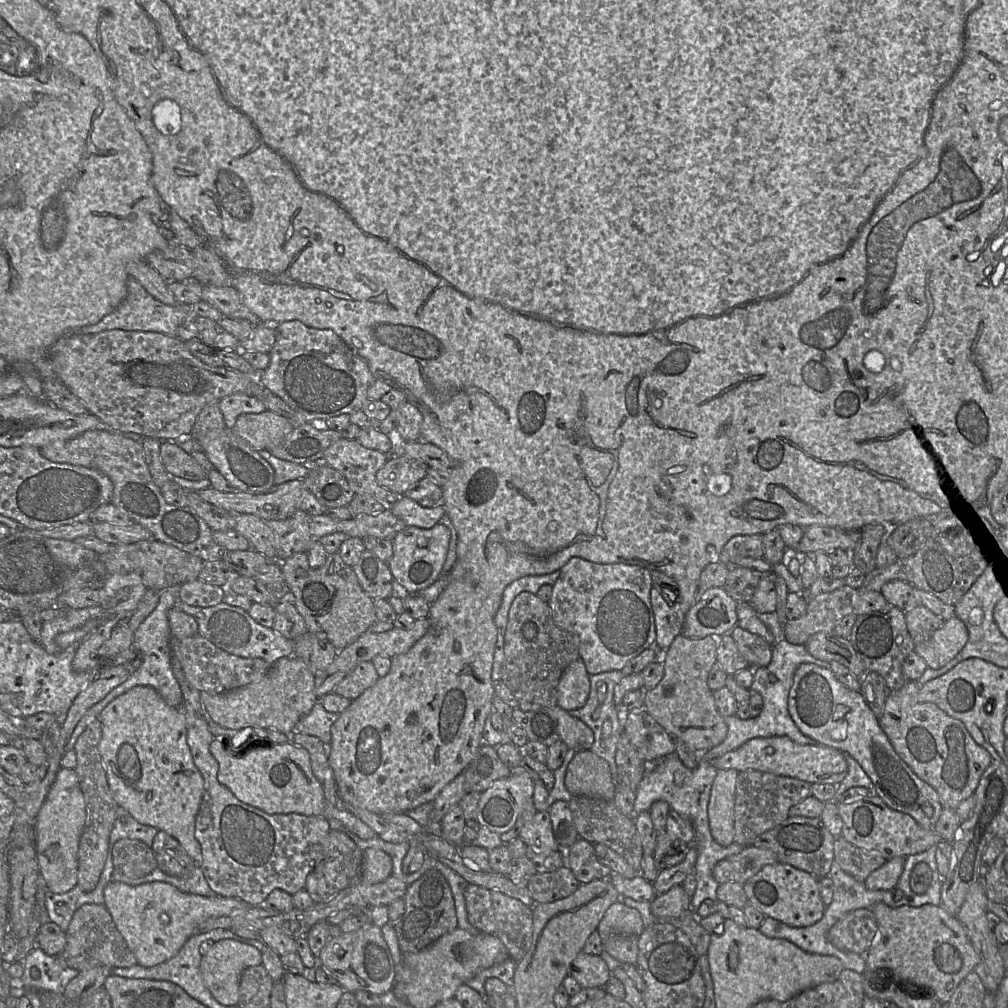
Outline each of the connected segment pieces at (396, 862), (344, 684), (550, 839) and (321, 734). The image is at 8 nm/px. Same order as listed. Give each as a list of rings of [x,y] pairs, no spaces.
[[[336,819],[328,820],[331,830],[336,830],[345,833],[363,852],[369,848],[380,849],[387,853],[392,860],[392,876],[397,879],[401,879],[409,886],[415,881],[420,879],[417,872],[404,875],[402,872],[402,862],[404,857],[407,855],[410,844],[408,842],[392,843],[383,840],[379,836],[371,839],[361,839],[351,831],[349,831],[341,822]]]
[[[372,661],[359,663],[335,687],[334,691],[340,696],[351,699],[358,698],[364,691],[372,687],[379,679],[379,675]]]
[[[538,811],[521,829],[519,837],[534,849],[561,851],[553,835],[548,811]]]
[[[318,701],[313,706],[311,711],[299,720],[299,722],[295,726],[295,731],[293,731],[291,735],[295,732],[300,732],[303,734],[314,736],[320,739],[326,745],[326,747],[328,747],[331,742],[331,727],[334,724],[334,722],[336,722],[338,717],[339,714],[328,712],[321,704],[321,701]]]

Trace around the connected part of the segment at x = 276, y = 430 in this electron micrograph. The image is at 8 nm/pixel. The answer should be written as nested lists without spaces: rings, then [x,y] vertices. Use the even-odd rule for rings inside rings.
[[[265,410],[259,414],[240,415],[230,432],[257,451],[271,451],[289,436],[295,426],[287,418]]]

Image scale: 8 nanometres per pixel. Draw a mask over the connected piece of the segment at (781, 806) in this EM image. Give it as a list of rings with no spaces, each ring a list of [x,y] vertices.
[[[758,770],[740,771],[735,791],[734,842],[748,847],[764,832],[774,828],[789,817],[792,806],[811,794],[811,783]]]

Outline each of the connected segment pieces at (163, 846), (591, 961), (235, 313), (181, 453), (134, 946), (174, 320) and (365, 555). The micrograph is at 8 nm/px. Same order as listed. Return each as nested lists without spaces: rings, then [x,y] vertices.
[[[159,830],[151,846],[158,868],[170,876],[188,877],[197,866],[177,839]]]
[[[581,951],[573,960],[569,975],[578,982],[581,988],[605,988],[611,972],[600,956]]]
[[[201,285],[202,300],[217,308],[224,316],[244,319],[253,325],[259,325],[261,320],[243,303],[242,297],[234,286],[216,287]]]
[[[162,442],[160,457],[165,470],[170,476],[180,477],[191,481],[200,481],[207,477],[207,472],[193,458],[177,444]]]
[[[114,880],[104,888],[104,905],[128,948],[135,955],[137,964],[143,967],[156,966],[175,956],[205,920],[236,915],[252,906],[238,898],[186,893],[161,881],[129,885]]]
[[[128,277],[127,289],[128,292],[125,300],[111,314],[102,318],[98,323],[82,327],[73,333],[93,334],[120,329],[125,331],[156,332],[177,337],[179,329],[185,325],[186,321],[196,316],[192,305],[164,304],[149,294],[133,277]]]
[[[365,550],[352,566],[364,591],[374,599],[388,599],[394,594],[394,578],[388,563]]]

